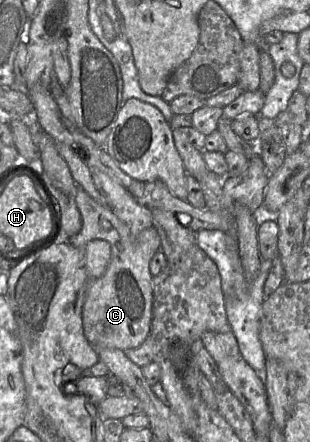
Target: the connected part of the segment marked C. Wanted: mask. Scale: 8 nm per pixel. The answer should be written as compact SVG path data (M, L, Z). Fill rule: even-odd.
M80 187L76 191L75 202L82 219L81 230L62 240L85 251L89 241L100 239L107 241L111 249L110 262L104 274L88 283L82 307L84 335L94 348L116 348L123 351L136 348L150 333L153 276L149 270L149 262L160 250L160 236L154 227L133 235L129 227L108 206L95 201Z

